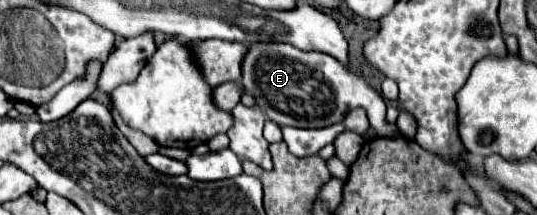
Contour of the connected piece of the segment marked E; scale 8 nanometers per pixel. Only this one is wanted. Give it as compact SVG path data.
M253 42L243 56L241 84L267 118L279 126L323 128L329 126L329 104L361 104L379 136L389 134L381 94L377 94L365 78L349 72L329 54L303 52L283 42Z

